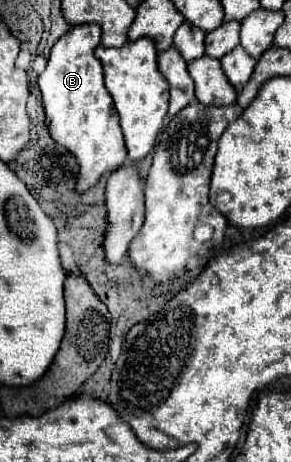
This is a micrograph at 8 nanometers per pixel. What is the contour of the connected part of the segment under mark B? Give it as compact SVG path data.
M97 23L73 25L51 49L47 69L39 75L47 125L55 141L67 147L79 167L79 193L91 189L99 177L109 175L113 169L127 161L127 149L119 127L119 115L113 99L103 83L103 67L95 57L95 47L101 43L101 27Z

